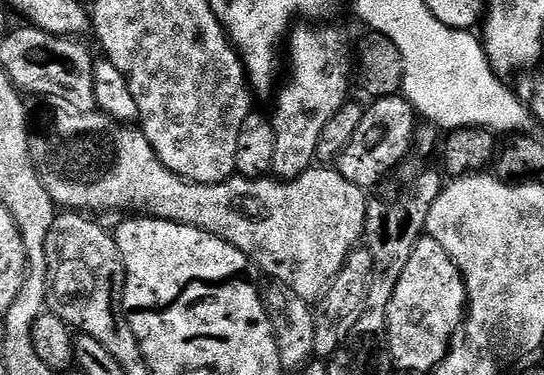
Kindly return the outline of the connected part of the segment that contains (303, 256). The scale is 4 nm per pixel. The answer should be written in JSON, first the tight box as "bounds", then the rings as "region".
{"bounds":[30,109,369,301],"region":[[[98,109],[80,112],[59,110],[63,111],[45,116],[43,124],[30,132],[31,164],[56,205],[63,209],[82,209],[87,213],[132,207],[135,213],[146,213],[157,219],[208,231],[245,253],[258,270],[260,267],[268,275],[268,280],[289,285],[289,289],[302,299],[315,301],[326,292],[343,270],[352,250],[360,246],[369,226],[364,188],[353,185],[353,181],[345,181],[345,177],[330,166],[312,166],[311,170],[301,173],[296,179],[286,181],[274,177],[232,177],[223,183],[190,183],[161,165],[157,153],[153,153],[138,126],[118,123]]]}

